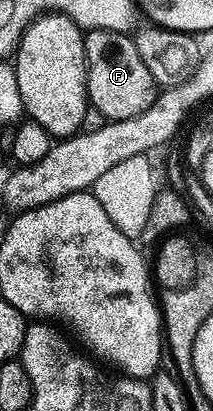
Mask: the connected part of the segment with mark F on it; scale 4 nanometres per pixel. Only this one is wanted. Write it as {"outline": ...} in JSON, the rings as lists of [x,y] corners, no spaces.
{"outline":[[[109,29],[88,30],[83,44],[87,50],[87,98],[90,106],[100,110],[107,121],[137,117],[137,113],[156,106],[155,78],[145,69],[145,61],[141,61],[141,53],[137,53],[130,34]]]}

